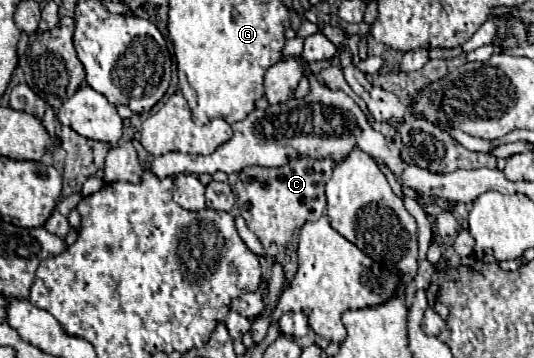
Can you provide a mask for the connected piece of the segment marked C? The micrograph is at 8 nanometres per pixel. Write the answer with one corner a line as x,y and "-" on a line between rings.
294,157
282,167
246,167
238,173
236,181
236,205
238,215
244,217
248,229
262,243
266,257
276,257
284,253
294,229
302,227
308,221
318,221
326,209
324,187
332,177
334,159
310,159

